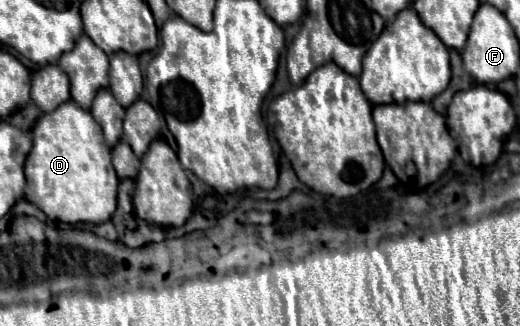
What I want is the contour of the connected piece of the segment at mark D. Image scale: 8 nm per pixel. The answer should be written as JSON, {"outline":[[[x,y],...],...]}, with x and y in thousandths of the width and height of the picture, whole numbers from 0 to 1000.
{"outline":[[[135,307],[77,362],[62,399],[65,454],[46,509],[54,540],[50,607],[96,675],[131,687],[196,687],[212,675],[223,644],[227,540],[212,491],[212,454],[200,442],[196,399],[177,350]]]}

